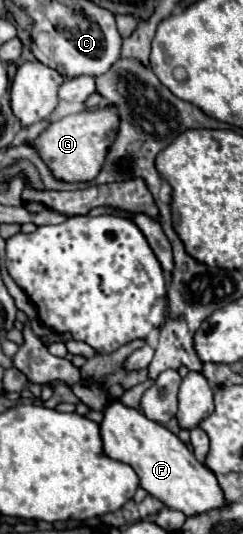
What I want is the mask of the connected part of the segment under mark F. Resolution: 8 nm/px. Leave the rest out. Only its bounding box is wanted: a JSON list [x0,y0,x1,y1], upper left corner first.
[99,401,225,515]

